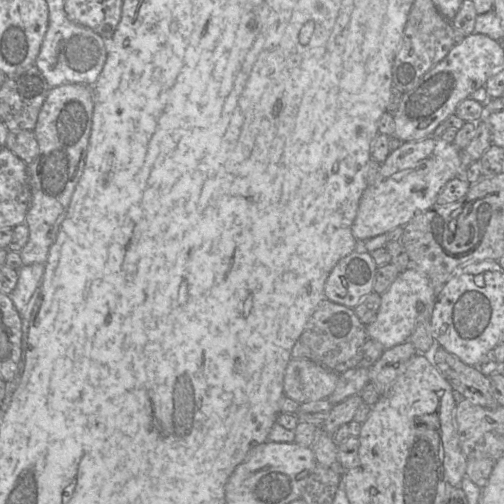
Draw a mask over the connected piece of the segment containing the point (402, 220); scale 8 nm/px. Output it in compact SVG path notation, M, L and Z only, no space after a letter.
M440 137L402 142L381 163L372 183L364 190L352 225L352 234L360 242L386 234L398 226L404 226L417 214L436 204L442 187L461 171L460 151L453 143Z

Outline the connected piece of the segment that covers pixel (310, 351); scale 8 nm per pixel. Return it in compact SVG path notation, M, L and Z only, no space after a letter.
M324 299L307 321L292 348L291 357L310 359L341 374L350 369L351 360L367 340L366 325L360 321L353 308Z

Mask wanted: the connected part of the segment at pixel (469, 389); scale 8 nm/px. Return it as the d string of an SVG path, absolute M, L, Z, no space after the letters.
M437 343L434 344L434 348L422 354L439 370L453 390L461 393L472 403L490 409L499 406L492 395L489 377L484 375L479 367L465 364Z

